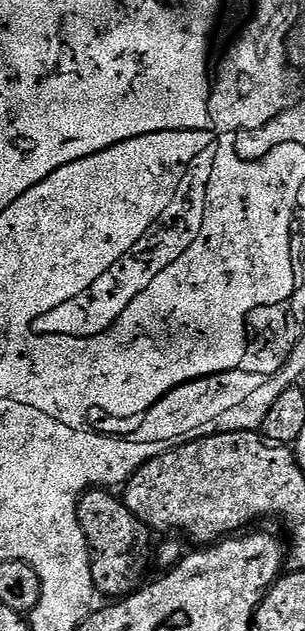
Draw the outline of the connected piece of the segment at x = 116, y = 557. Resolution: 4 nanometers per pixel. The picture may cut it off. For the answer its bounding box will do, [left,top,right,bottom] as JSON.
[79,488,148,600]

